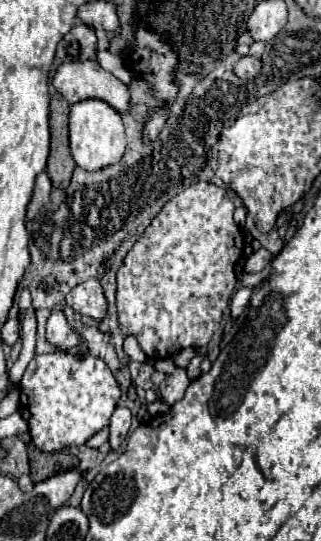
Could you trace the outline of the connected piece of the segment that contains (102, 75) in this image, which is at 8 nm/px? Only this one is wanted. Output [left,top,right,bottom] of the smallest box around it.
[52,61,130,115]

